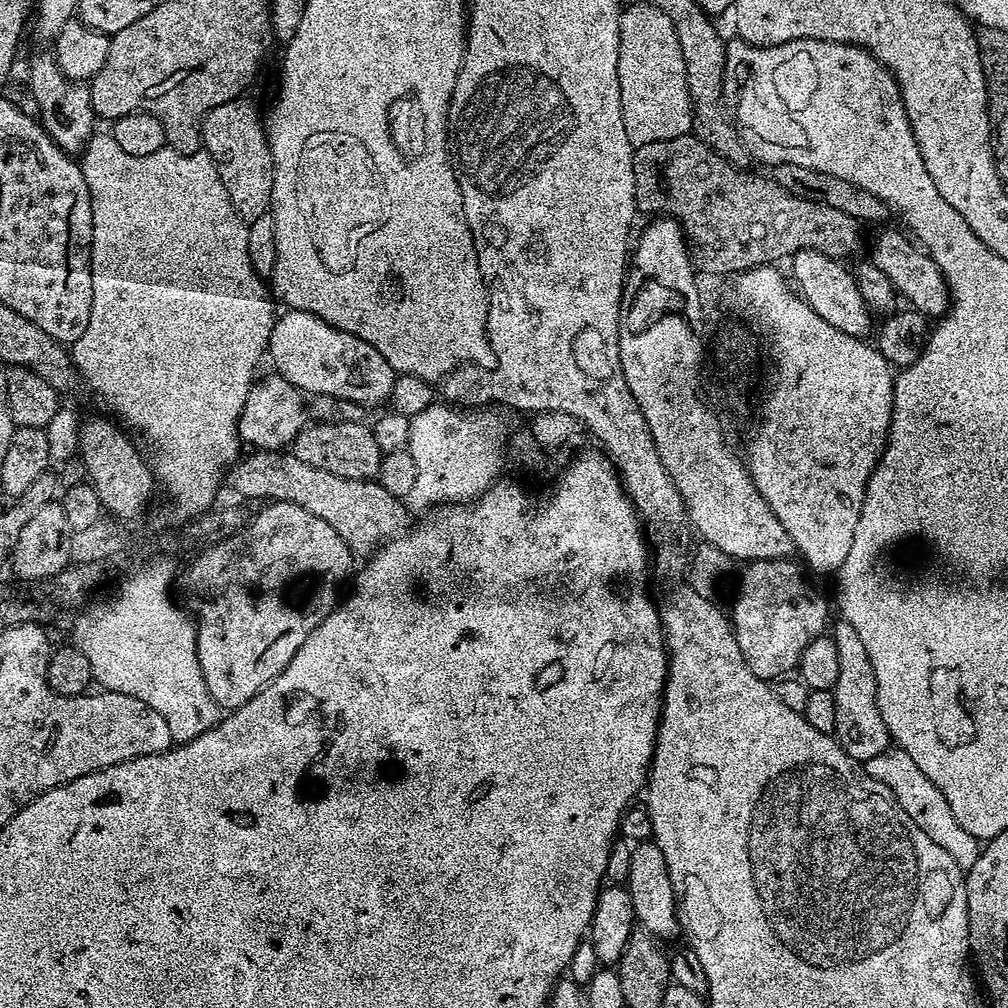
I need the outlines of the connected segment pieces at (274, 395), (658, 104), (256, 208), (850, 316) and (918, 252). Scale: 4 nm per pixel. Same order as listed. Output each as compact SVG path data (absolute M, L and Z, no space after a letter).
M275 372L259 377L253 381L248 391L246 405L239 416L239 436L241 441L259 451L281 451L289 447L296 439L298 432L307 427L310 421L324 424L341 424L348 421L363 421L367 409L349 400L334 398L333 395L315 397L308 410L303 393L292 383L287 382Z
M640 2L630 5L629 8L627 5L621 11L618 90L622 94L622 126L626 126L626 138L630 138L633 146L662 142L692 132L692 99L686 86L686 62L682 62L682 46L678 46L674 22L670 22L670 17L662 14L658 6Z
M245 98L214 106L205 114L202 125L202 148L214 162L234 210L245 222L258 219L274 203L274 165L268 145L268 129L262 112Z
M798 250L790 257L792 264L791 279L796 279L795 287L799 295L818 314L823 321L830 326L837 327L844 334L850 334L852 337L863 339L867 337L874 328L874 320L871 309L866 306L862 294L856 285L856 278L851 267L847 263L831 260L826 254L818 250Z
M899 227L897 228L884 228L873 240L871 237L870 252L872 248L872 256L870 256L870 263L878 266L878 270L882 270L882 274L886 274L886 278L890 278L897 293L903 299L905 296L909 300L910 303L908 304L911 309L918 310L929 318L947 315L951 309L951 289L945 282L940 267L928 253L919 247L916 247L917 249L911 248L904 241L905 233Z

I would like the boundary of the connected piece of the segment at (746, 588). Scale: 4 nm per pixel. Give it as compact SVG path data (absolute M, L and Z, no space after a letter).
M792 558L751 561L740 584L740 597L732 612L730 608L732 627L744 664L754 670L758 678L769 682L787 677L791 673L788 671L799 665L802 650L806 650L829 623L827 602L812 593L807 578L800 573L801 565L797 564Z

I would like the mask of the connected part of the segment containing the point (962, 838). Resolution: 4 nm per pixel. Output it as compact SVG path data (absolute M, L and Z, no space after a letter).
M892 746L888 751L863 761L862 767L866 774L870 774L888 787L890 794L894 794L898 806L902 806L902 810L906 810L906 814L910 814L910 818L918 822L920 829L936 845L942 846L942 850L946 850L946 854L950 854L950 858L954 858L954 862L958 862L962 870L978 862L978 854L982 847L981 841L976 840L974 834L969 834L958 823L958 818L954 818L954 813L950 811L946 798L942 798L942 790L938 790L938 786L934 786L934 782L930 782L930 778L922 774L922 769L915 764L914 758L910 758L910 754Z

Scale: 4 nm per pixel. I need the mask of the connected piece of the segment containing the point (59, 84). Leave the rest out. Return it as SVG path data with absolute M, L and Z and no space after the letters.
M55 55L36 56L32 60L32 77L28 80L28 88L36 99L36 108L40 125L48 131L48 136L69 154L83 153L88 140L94 134L92 123L97 123L98 117L92 109L92 89L87 83L71 80L62 74L56 64Z

